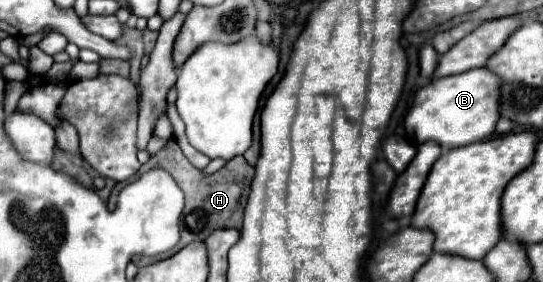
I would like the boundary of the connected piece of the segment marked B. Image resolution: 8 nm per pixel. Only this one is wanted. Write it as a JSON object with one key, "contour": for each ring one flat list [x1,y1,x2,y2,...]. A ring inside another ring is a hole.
{"contour":[[485,67,433,79,429,85,417,91,415,101,405,117,405,129,415,143,437,141,443,149,463,147,495,133,495,125,501,117,499,99,501,79]]}

